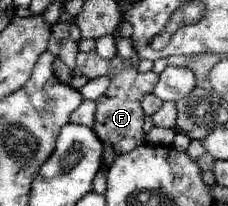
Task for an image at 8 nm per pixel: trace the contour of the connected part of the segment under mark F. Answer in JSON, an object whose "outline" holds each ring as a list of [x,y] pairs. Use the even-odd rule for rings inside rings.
{"outline":[[[96,51],[90,53],[78,53],[76,57],[76,65],[78,71],[82,71],[82,75],[86,75],[88,79],[96,79],[102,75],[110,77],[110,87],[106,91],[106,95],[98,101],[98,109],[96,109],[96,123],[94,123],[94,131],[102,141],[110,141],[116,149],[116,153],[126,153],[130,149],[134,149],[136,145],[140,145],[144,141],[144,111],[142,111],[142,97],[154,91],[156,85],[156,73],[154,71],[146,71],[140,73],[136,69],[130,67],[128,61],[120,59],[118,55],[112,61],[102,59]]]}

